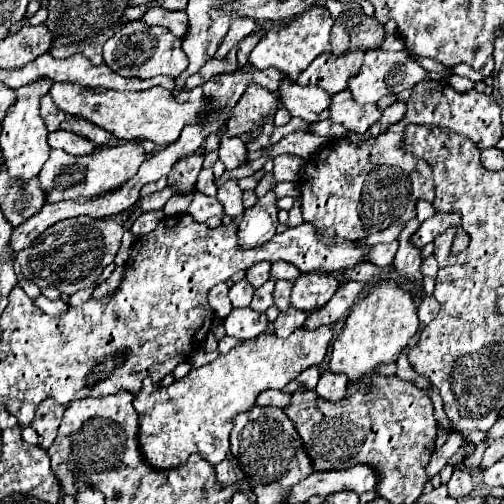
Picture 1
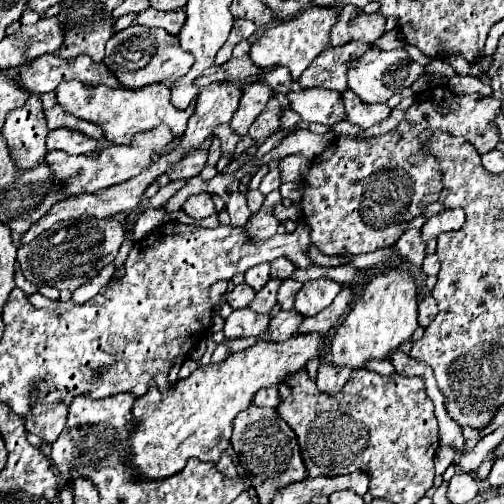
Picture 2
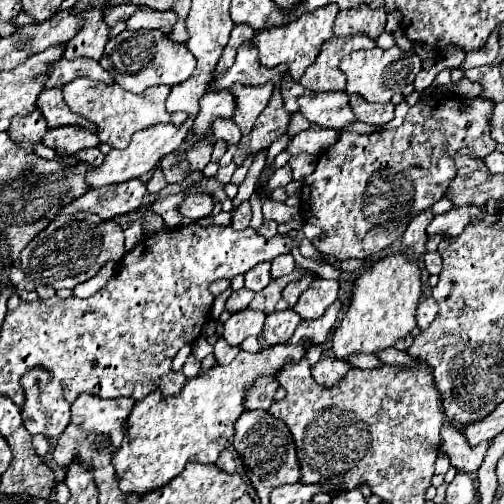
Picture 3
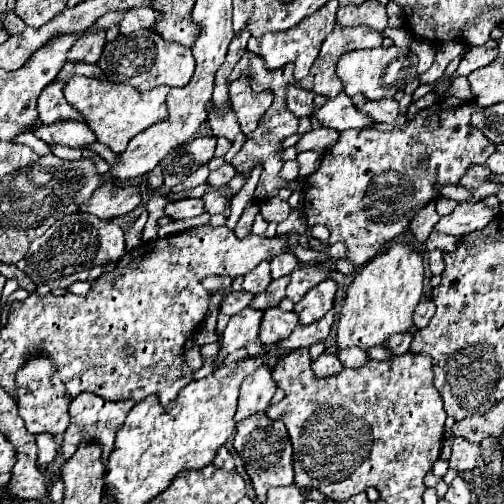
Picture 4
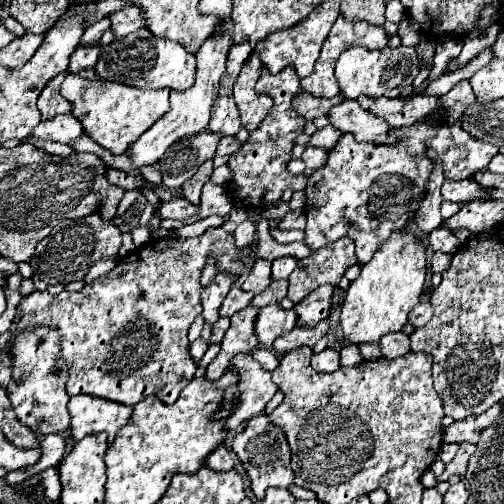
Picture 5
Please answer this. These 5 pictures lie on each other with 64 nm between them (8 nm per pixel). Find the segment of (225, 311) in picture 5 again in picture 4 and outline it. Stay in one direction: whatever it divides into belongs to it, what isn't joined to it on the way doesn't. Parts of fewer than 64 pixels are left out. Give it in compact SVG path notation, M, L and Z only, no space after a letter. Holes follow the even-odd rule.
M242 290L242 292L230 292L230 294L222 300L220 310L222 310L224 314L228 314L228 316L234 316L236 312L248 308L248 304L250 304L252 298L254 298L254 294L248 294L248 292L244 292L244 290Z

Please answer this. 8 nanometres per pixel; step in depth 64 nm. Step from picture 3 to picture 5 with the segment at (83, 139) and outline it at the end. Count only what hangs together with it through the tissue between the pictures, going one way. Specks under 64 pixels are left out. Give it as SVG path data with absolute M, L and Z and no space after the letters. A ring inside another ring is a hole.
M56 116L48 122L40 122L32 130L34 138L62 142L62 144L70 144L72 140L80 138L82 134L84 134L84 128L82 128L80 120L76 120L74 116Z

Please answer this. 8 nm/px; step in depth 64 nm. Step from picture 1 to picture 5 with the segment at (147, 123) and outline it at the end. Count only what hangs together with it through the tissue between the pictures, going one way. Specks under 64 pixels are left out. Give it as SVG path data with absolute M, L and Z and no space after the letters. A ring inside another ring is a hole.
M68 74L62 82L62 96L72 104L72 116L82 122L84 132L88 132L94 142L108 148L112 154L124 154L140 134L168 112L168 94L168 88L140 90L118 82L88 80L78 74Z

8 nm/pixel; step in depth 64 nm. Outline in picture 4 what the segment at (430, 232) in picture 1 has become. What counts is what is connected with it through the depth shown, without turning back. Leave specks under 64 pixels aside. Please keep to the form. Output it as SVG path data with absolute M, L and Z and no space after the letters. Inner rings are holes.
M460 202L452 214L440 218L434 230L462 238L468 232L484 228L484 224L488 224L498 212L500 210L492 212L484 202Z

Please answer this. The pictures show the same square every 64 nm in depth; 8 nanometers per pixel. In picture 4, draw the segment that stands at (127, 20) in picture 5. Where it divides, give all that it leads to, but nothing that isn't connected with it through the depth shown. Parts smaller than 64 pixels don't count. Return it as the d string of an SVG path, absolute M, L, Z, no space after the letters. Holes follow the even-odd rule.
M132 8L126 12L126 16L120 20L120 32L122 34L130 34L130 32L136 32L140 28L148 28L148 30L154 30L156 26L156 20L160 18L160 12L156 12L154 8Z

